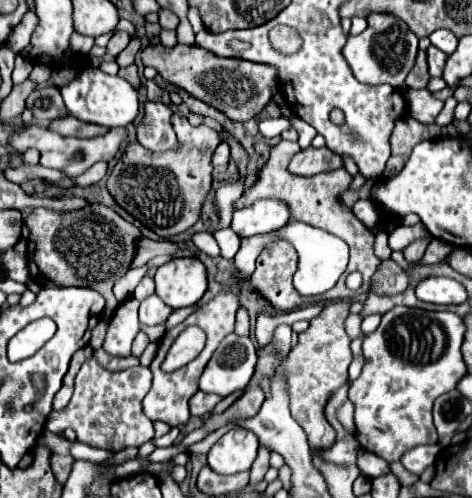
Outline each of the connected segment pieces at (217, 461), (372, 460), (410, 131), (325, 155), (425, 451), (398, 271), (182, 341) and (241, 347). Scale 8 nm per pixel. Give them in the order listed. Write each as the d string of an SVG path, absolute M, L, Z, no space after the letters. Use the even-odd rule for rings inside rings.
M232 429L222 435L208 453L208 465L220 475L248 471L256 459L258 437L248 429Z
M360 449L358 451L358 459L356 459L356 465L360 469L360 473L368 479L374 479L378 475L384 475L388 473L388 463L384 459L378 459L378 455L370 453L370 451L364 451Z
M410 115L402 117L402 119L398 119L398 123L394 125L394 131L390 135L392 155L400 155L406 161L410 157L414 145L418 145L420 141L426 141L426 139L434 139L434 137L440 137L440 125L424 125L424 123L418 123Z
M308 147L300 153L296 153L288 165L290 173L296 173L296 175L322 173L322 171L330 171L330 169L338 169L338 167L342 167L342 159L328 147L322 147L322 149Z
M418 445L410 451L406 451L400 459L400 463L414 475L420 475L426 467L430 467L438 455L440 447L438 445Z
M386 259L380 263L376 273L372 275L370 291L392 297L392 295L404 293L408 285L410 285L410 275L398 263L394 263L392 259Z
M186 327L178 335L174 345L170 347L166 361L164 361L164 371L174 371L174 369L180 369L186 363L190 363L202 351L204 343L206 343L206 335L202 329Z
M230 333L212 353L200 377L200 391L226 397L238 389L244 389L252 379L254 365L256 349L252 341Z

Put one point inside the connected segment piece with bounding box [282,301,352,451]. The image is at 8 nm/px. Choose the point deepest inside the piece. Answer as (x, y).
(318, 365)

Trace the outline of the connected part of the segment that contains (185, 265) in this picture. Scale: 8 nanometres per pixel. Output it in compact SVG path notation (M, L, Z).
M196 257L172 259L156 269L156 295L172 309L198 303L206 291L206 267Z

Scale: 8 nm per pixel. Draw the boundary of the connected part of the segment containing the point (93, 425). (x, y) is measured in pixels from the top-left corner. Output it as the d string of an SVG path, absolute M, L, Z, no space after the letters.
M92 355L82 363L82 369L76 375L74 395L64 411L52 411L46 419L46 431L60 433L66 427L72 427L78 435L78 441L96 449L120 451L126 447L140 447L142 443L154 437L152 421L146 419L142 411L142 399L150 391L152 373L148 367L132 367L126 371L108 371Z

